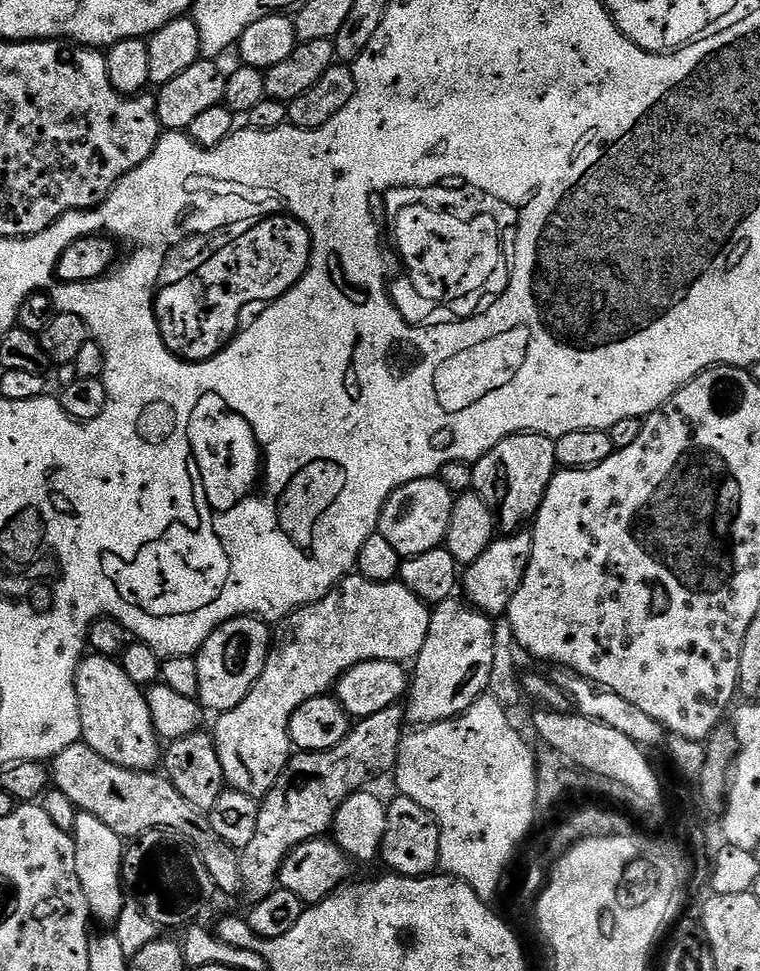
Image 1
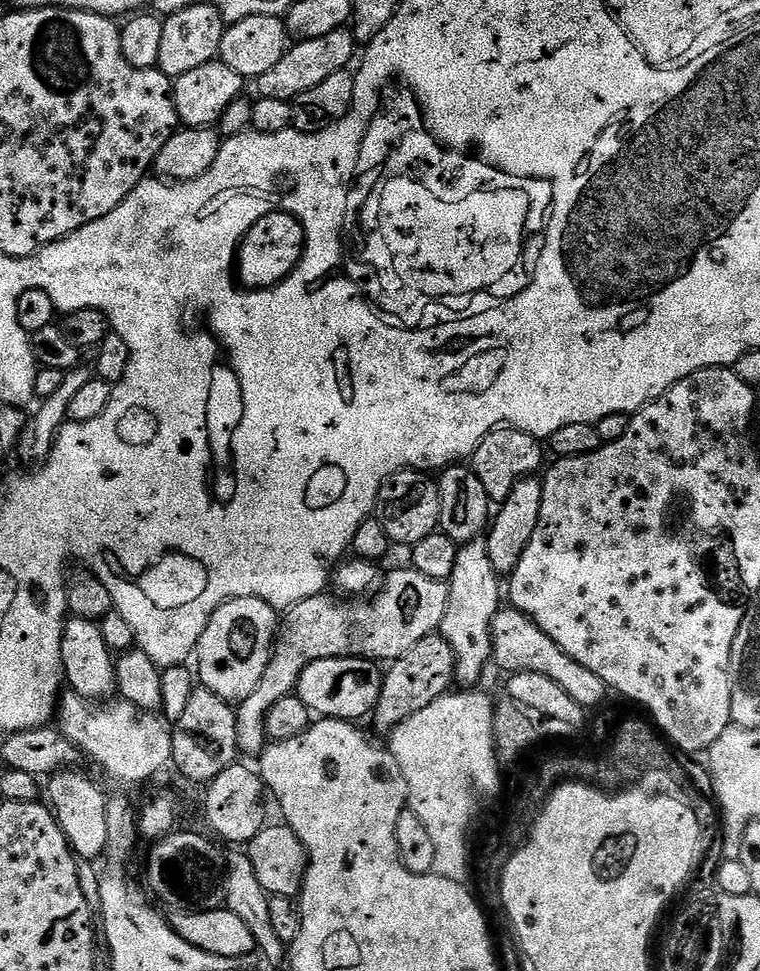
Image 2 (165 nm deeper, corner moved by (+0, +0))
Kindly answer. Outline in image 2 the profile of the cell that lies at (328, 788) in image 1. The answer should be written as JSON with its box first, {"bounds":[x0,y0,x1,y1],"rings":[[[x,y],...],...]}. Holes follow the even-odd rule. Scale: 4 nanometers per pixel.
{"bounds":[371,634,456,734],"rings":[[[438,634],[422,638],[420,642],[411,646],[406,654],[387,665],[382,682],[382,694],[371,714],[371,723],[376,723],[378,731],[384,734],[391,733],[403,720],[418,714],[418,710],[430,706],[430,702],[434,702],[440,696],[448,695],[455,678],[456,663],[448,643]]]}

